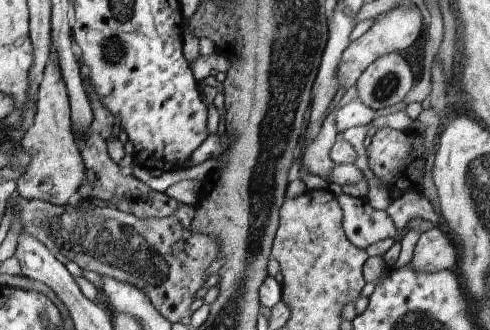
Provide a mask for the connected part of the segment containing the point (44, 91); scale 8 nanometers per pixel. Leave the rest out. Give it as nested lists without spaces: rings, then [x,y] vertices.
[[[48,60],[35,99],[34,122],[21,138],[19,146],[32,154],[26,171],[17,179],[17,192],[27,200],[44,200],[57,206],[76,199],[77,190],[84,184],[85,165],[81,158],[70,121],[68,90],[63,80],[60,63]]]

